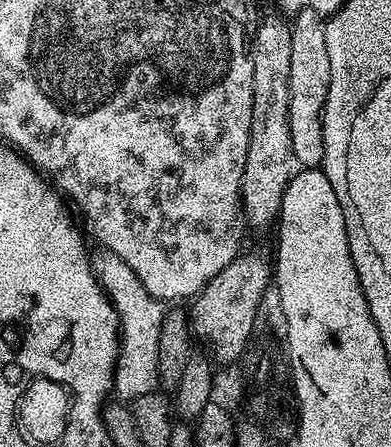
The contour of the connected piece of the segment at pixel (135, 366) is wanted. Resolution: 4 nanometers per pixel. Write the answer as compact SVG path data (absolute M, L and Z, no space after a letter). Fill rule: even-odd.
M103 249L93 259L93 270L100 287L103 288L111 306L119 314L119 359L115 363L114 394L124 401L156 390L158 377L158 337L165 307L141 285L139 278L117 257L117 253Z

